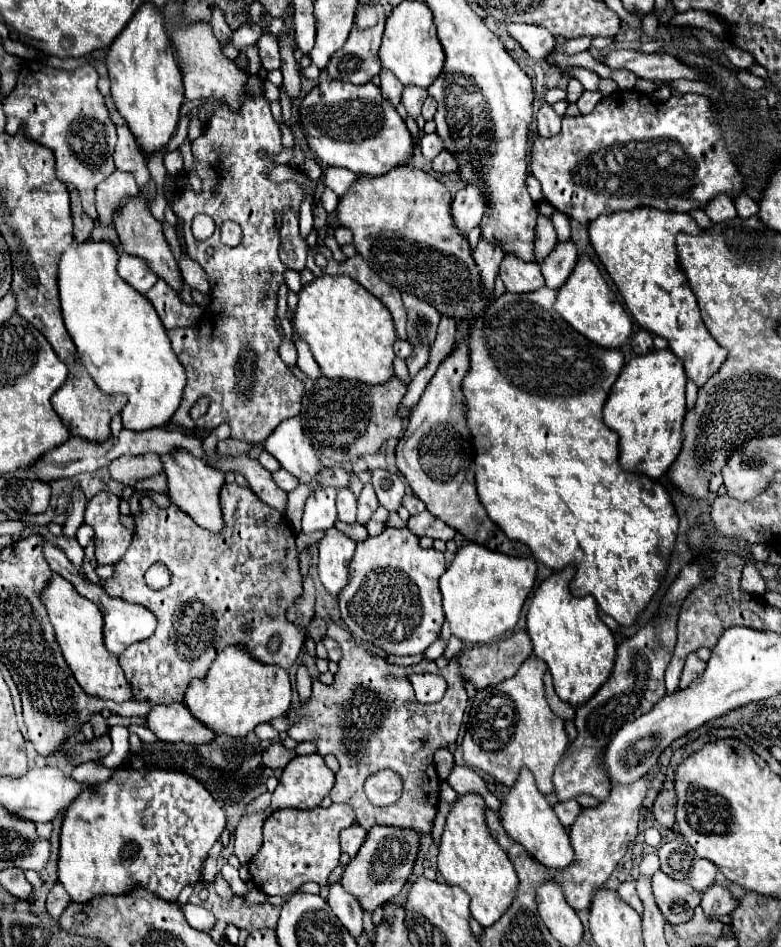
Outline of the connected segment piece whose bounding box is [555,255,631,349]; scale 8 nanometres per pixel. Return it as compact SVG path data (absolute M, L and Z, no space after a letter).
M579 255L575 269L569 275L569 281L557 289L555 299L555 311L579 333L583 333L587 339L595 341L601 347L617 349L621 347L627 337L631 335L631 317L623 309L623 305L615 299L611 287L607 285L605 277L597 269L597 265L587 257Z

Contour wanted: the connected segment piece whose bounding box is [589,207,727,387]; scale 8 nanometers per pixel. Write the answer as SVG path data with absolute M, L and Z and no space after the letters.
M637 207L633 211L617 211L601 215L589 223L589 239L601 263L609 271L629 313L641 327L663 337L669 349L683 359L687 377L703 387L727 359L727 349L713 341L713 335L701 321L697 299L687 283L687 275L679 267L677 235L699 235L703 229L689 213L667 213L653 207Z

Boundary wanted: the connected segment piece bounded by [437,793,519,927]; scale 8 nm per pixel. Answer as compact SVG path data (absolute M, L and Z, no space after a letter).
M461 795L453 805L441 837L437 869L441 877L455 887L461 887L471 897L471 915L481 927L491 927L511 907L519 877L507 853L499 847L485 821L485 801L481 795Z

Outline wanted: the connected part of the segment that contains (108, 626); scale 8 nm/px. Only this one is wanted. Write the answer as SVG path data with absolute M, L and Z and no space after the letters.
M45 541L45 557L47 557L51 569L53 569L57 575L65 577L83 597L87 597L89 601L93 601L93 603L99 607L99 611L103 613L103 639L105 639L105 647L107 647L113 655L123 653L123 649L129 647L129 645L135 643L135 641L143 641L143 639L151 637L151 633L155 631L157 621L155 621L155 615L153 615L149 609L145 609L143 605L137 605L137 603L127 603L127 601L123 601L123 599L109 597L103 589L99 589L97 583L93 583L93 581L89 581L87 577L83 577L83 575L79 573L79 569L75 569L73 563L67 559L67 555L65 555L59 547L51 545L49 541Z

